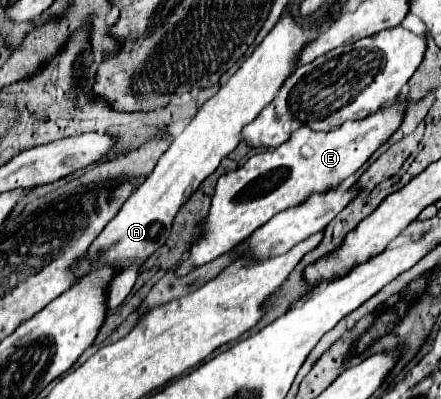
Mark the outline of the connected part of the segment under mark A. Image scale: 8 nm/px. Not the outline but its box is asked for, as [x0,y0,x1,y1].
[70,16,318,309]

